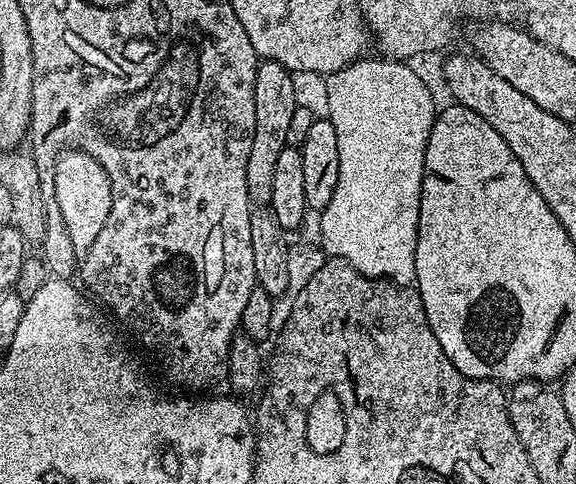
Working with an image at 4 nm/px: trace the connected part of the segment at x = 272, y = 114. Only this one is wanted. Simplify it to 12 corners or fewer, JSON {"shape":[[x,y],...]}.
{"shape":[[261,61],[247,193],[271,201],[279,153],[299,105],[294,76]]}

